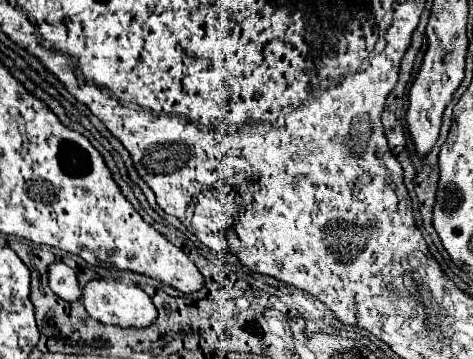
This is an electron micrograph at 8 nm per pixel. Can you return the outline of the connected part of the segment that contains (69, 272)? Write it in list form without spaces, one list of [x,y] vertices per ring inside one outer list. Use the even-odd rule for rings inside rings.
[[[53,262],[47,268],[47,278],[49,278],[49,288],[63,300],[73,302],[81,298],[81,288],[77,282],[77,274],[71,266],[63,262]]]

